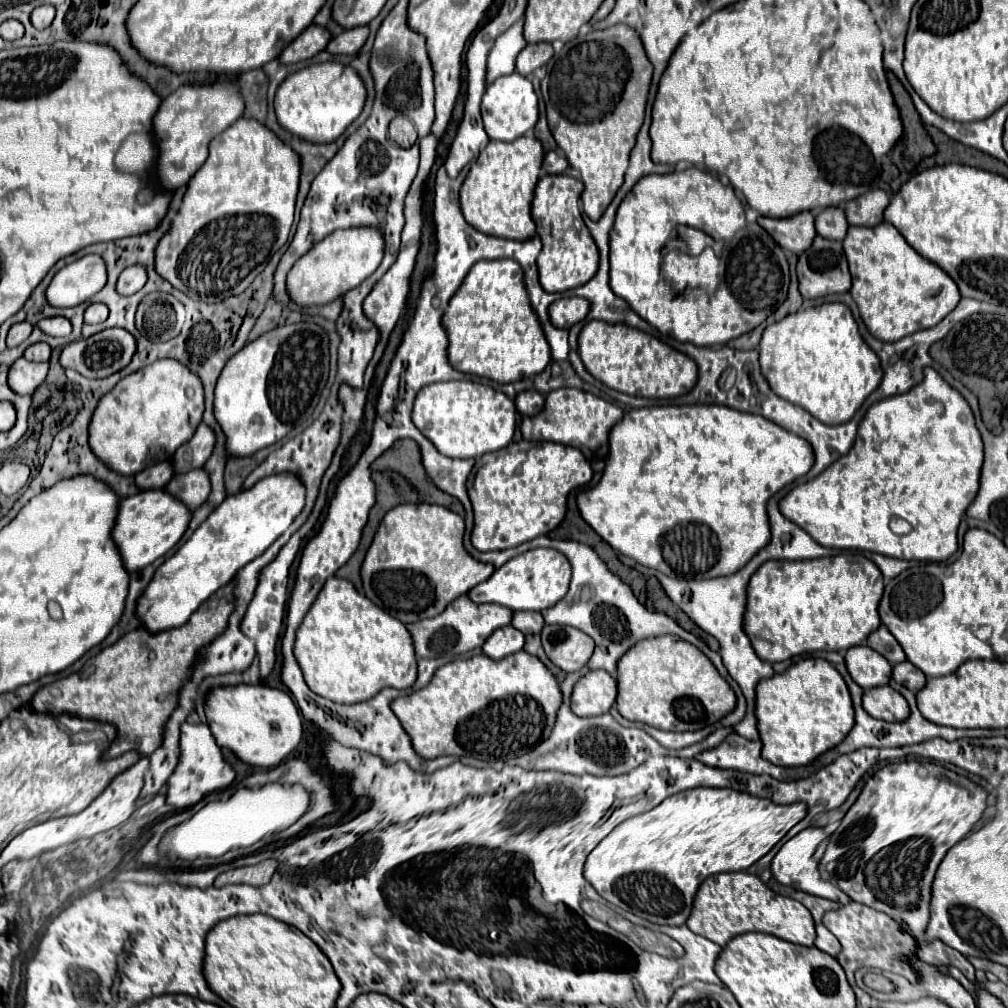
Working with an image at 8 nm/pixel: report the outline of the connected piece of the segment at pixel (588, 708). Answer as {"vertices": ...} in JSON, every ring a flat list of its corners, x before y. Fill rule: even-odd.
{"vertices":[[589,671,583,675,571,693,571,711,577,717,593,717,607,713,617,693,617,681,605,671]]}

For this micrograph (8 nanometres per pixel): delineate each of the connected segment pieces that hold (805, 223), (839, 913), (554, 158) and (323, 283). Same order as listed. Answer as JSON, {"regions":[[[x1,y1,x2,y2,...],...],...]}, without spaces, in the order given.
{"regions":[[[797,213,793,217,759,217,757,223,787,251,801,255,817,235,813,213]],[[851,901,849,905,845,905,845,907,841,907,841,909,835,909,835,911,825,913,823,925,825,925,825,927,839,939,839,943,843,945,843,951,839,953,839,963,841,963,841,967,845,969,847,979,849,979,853,991,857,993,857,999,859,999,861,995,865,995,865,993,859,991,859,987,855,985,855,979,853,979,853,973,855,973,859,967,879,967,879,969,883,971,903,973,910,983,915,983,917,979,919,979,906,960,907,957,913,957,913,955,917,953,917,941,915,941,895,919,891,919,889,915,883,915,883,913,871,909,871,907,865,907,865,905,861,905,861,903]],[[547,151,544,154,542,171,545,174,561,174,569,166,567,159,556,151]],[[371,227,333,231,329,237,313,245,313,249,309,249,309,253,305,253,291,267,291,271,287,273,287,293,299,307,327,305,367,279,381,263,381,257,383,241,379,231]]]}

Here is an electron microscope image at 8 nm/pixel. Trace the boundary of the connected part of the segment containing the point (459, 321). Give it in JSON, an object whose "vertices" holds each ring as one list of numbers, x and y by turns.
{"vertices":[[497,259,497,261,477,261,471,271,465,275,461,287,455,291,443,313,443,329,449,337,447,359,453,369,459,369,469,375,485,377,497,383,513,383,523,377,535,377,541,373,549,361,549,345,543,335,543,329,537,321,537,315,531,309,527,289,523,285,523,271,513,259]]}

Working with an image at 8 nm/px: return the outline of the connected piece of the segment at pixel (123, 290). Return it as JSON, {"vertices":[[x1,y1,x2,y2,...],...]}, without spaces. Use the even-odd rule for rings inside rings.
{"vertices":[[133,265,127,267,120,274,117,281,117,293,119,295,133,295,145,285,145,267,142,265]]}

